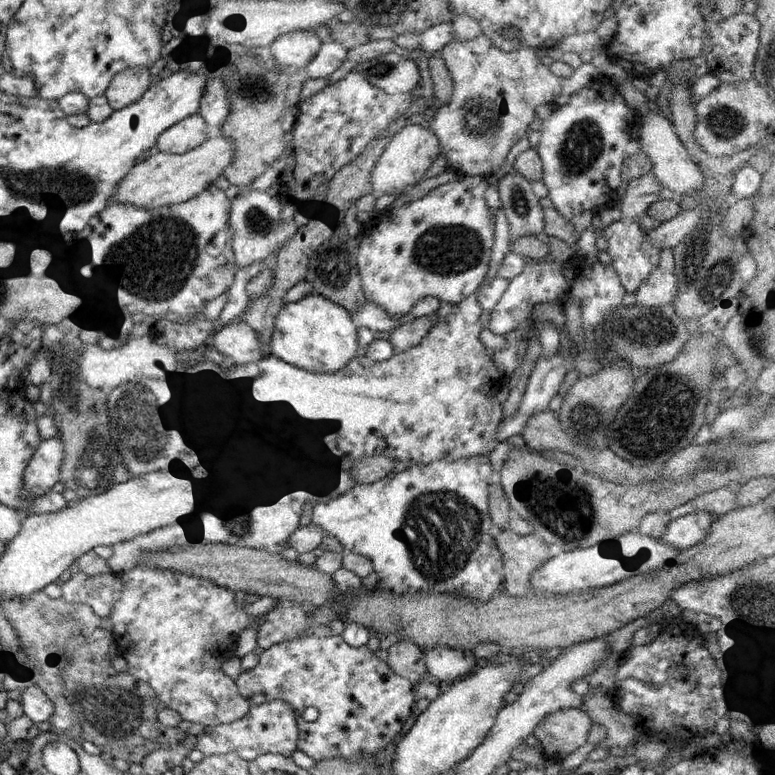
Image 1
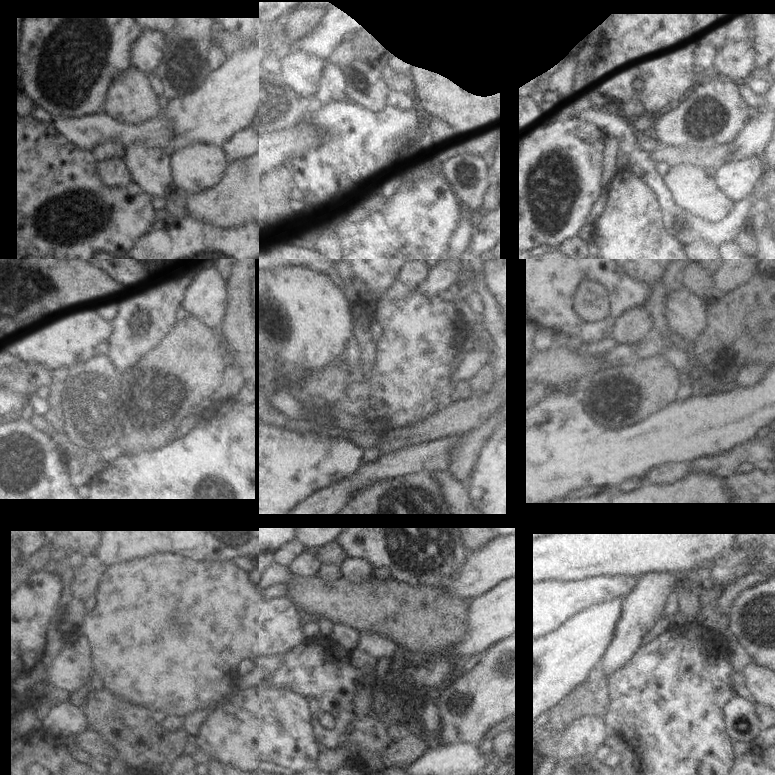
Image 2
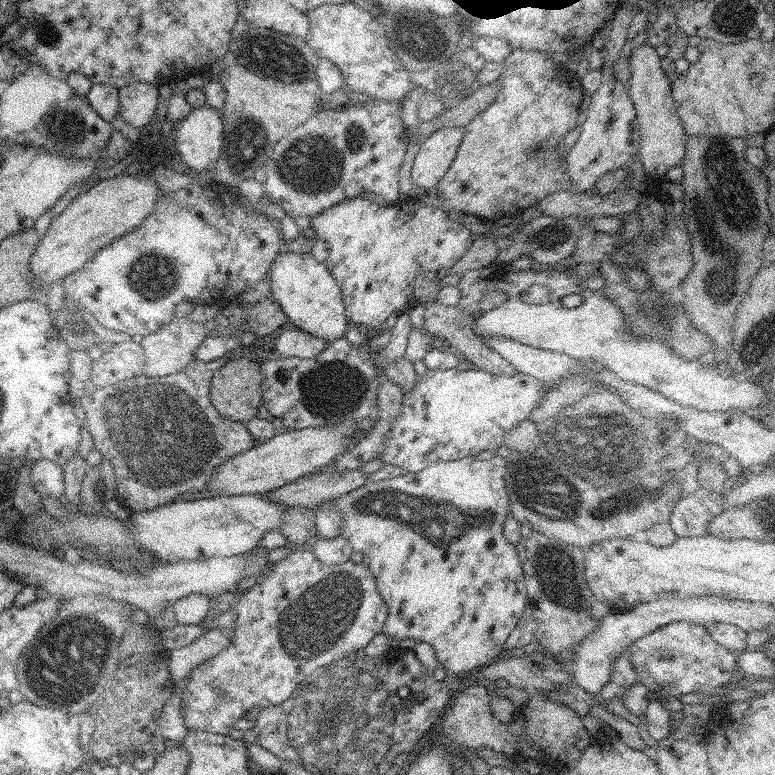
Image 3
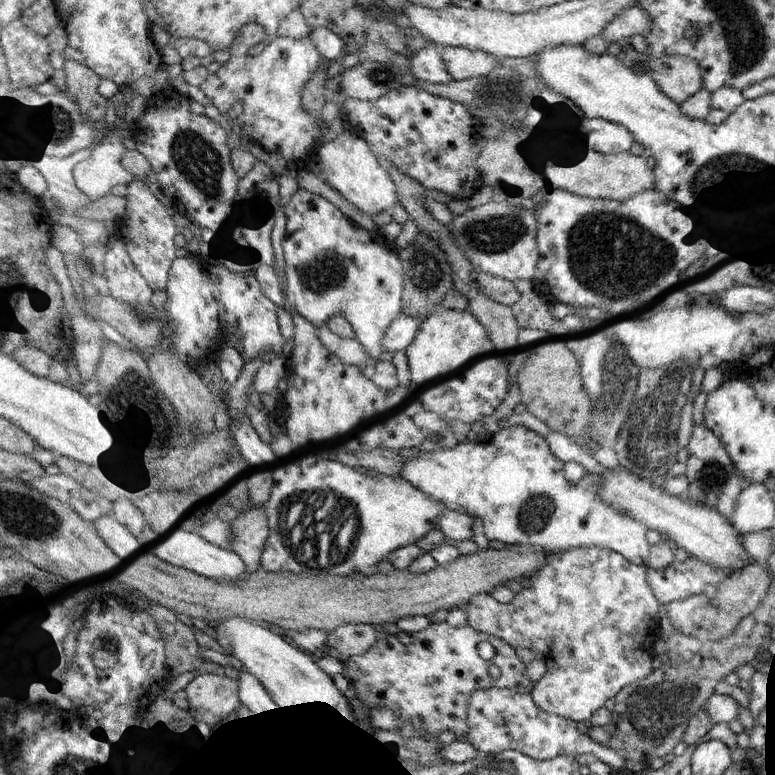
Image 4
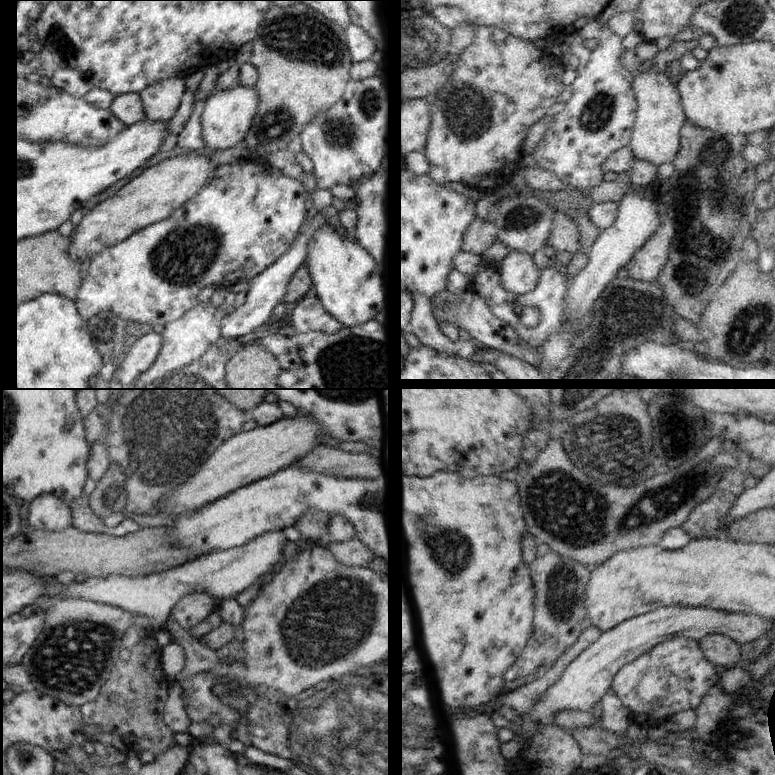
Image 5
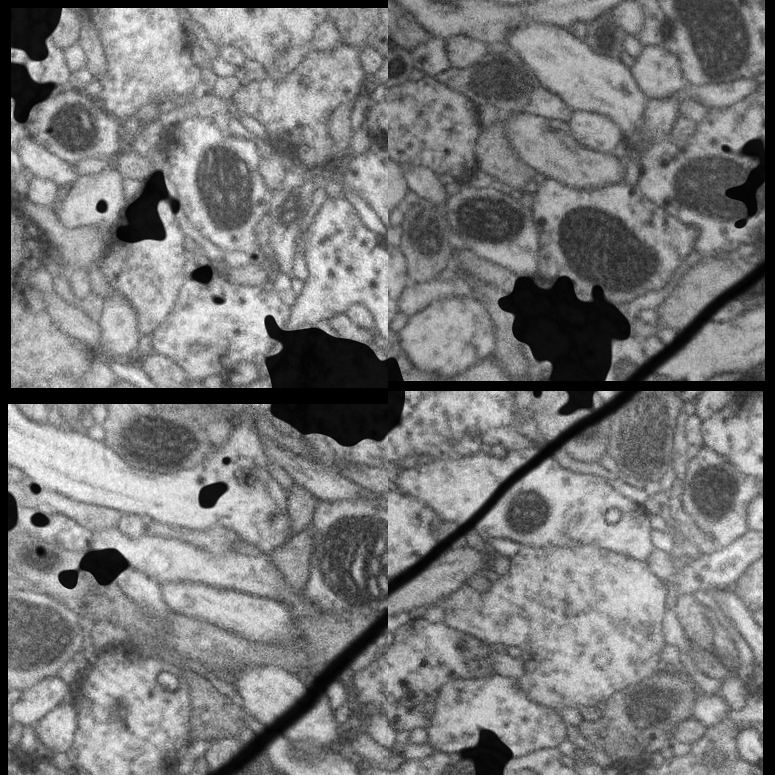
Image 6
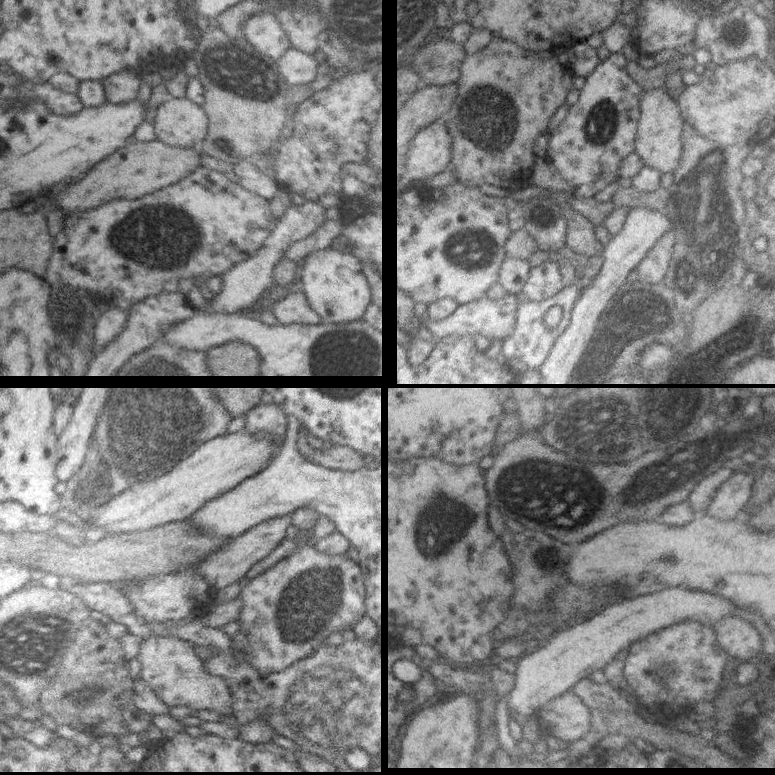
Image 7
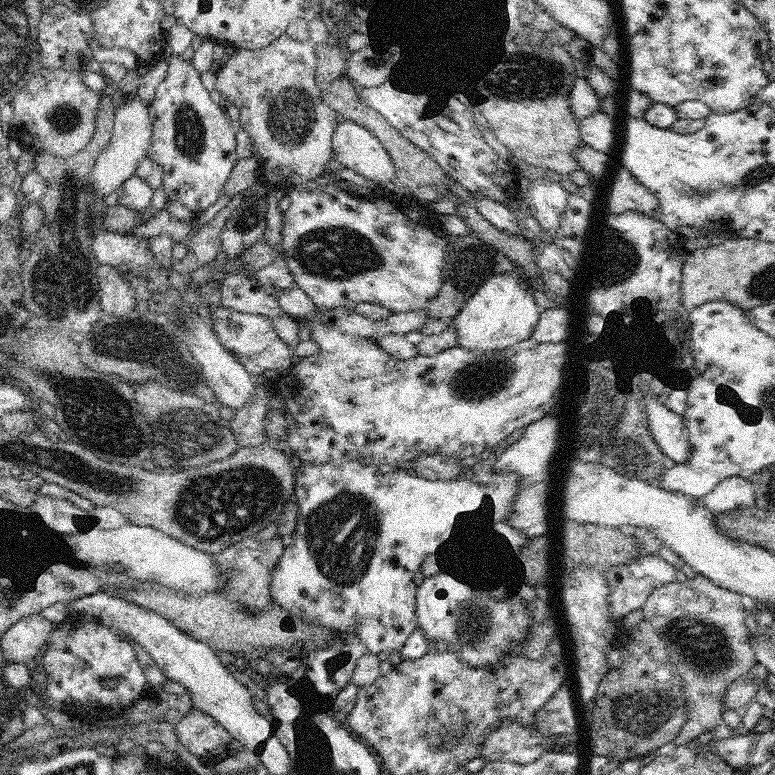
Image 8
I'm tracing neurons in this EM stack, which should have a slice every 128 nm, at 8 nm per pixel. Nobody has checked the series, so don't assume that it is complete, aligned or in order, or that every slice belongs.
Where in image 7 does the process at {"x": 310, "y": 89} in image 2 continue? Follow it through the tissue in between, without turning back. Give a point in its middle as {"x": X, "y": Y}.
{"x": 262, "y": 30}

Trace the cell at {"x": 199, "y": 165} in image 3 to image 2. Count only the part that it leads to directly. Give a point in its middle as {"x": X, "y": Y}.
{"x": 196, "y": 168}

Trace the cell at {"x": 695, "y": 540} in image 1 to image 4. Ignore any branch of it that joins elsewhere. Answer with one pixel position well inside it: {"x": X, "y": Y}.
{"x": 117, "y": 538}

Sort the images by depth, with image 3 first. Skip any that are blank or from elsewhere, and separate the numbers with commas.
3, 5, 7, 8, 1, 4, 6, 2

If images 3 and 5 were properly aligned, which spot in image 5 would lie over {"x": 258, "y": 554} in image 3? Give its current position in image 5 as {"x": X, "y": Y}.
{"x": 262, "y": 543}

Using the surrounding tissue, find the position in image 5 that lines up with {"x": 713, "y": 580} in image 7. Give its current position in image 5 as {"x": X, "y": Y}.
{"x": 702, "y": 597}

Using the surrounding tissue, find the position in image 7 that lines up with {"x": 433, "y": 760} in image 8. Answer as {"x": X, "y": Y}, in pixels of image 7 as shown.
{"x": 338, "y": 738}

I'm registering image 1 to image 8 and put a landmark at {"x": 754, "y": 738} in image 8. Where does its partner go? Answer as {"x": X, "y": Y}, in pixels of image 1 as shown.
{"x": 15, "y": 738}

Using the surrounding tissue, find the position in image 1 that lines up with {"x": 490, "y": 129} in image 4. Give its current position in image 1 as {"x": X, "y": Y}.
{"x": 280, "y": 118}

